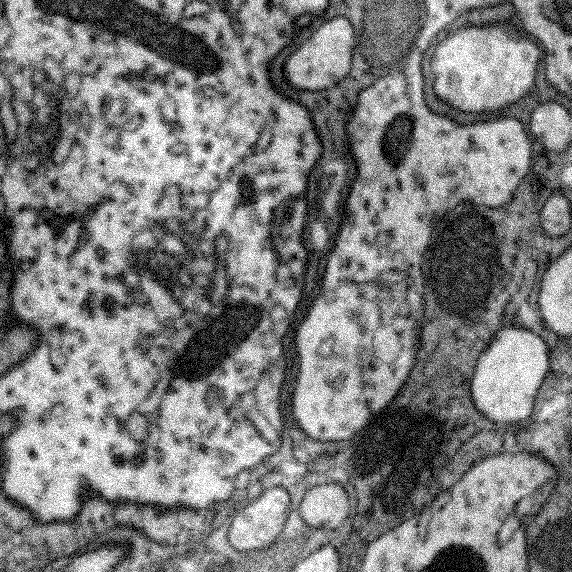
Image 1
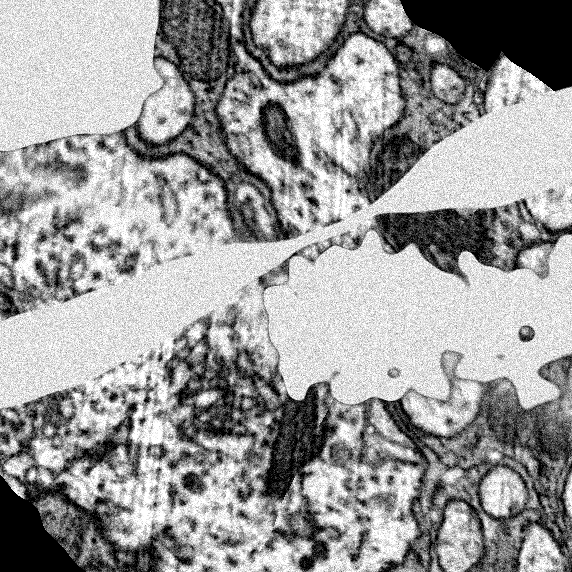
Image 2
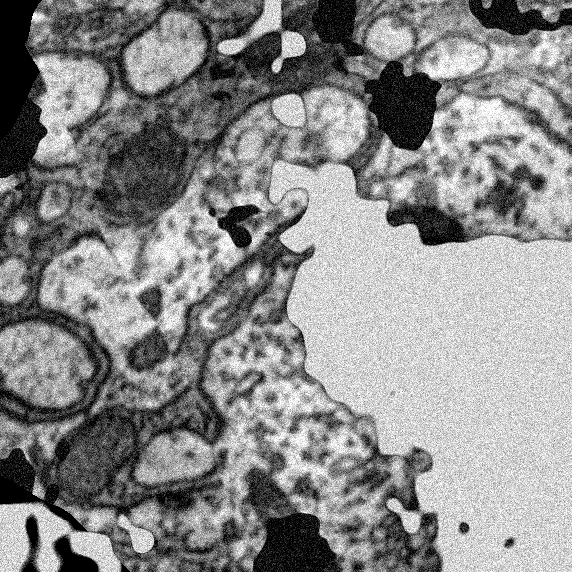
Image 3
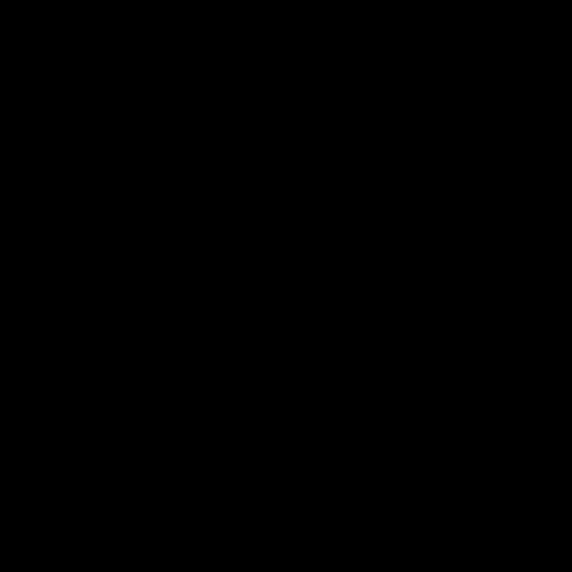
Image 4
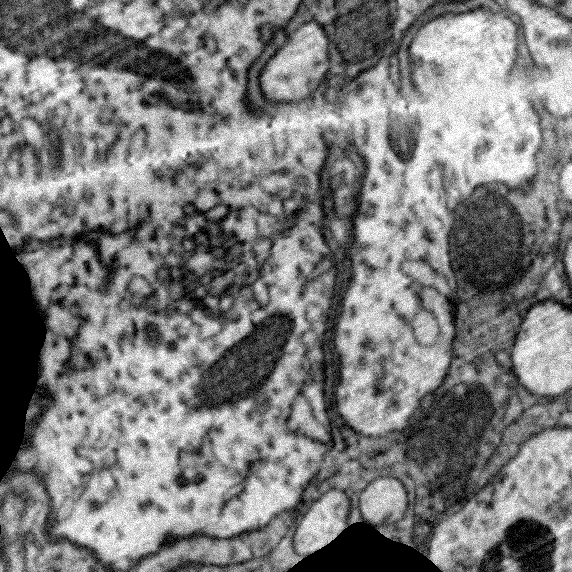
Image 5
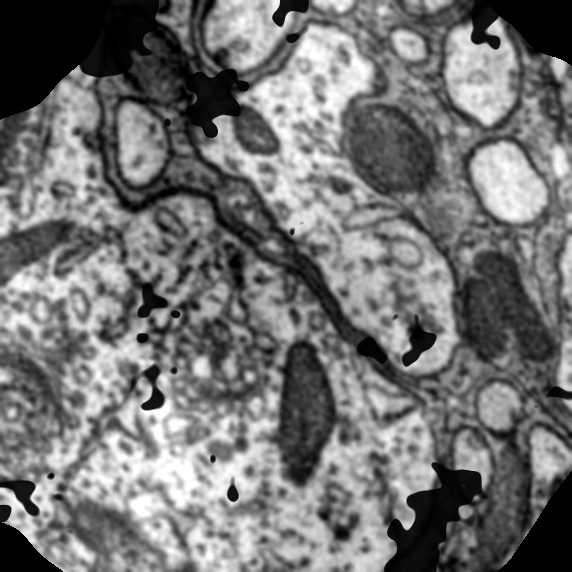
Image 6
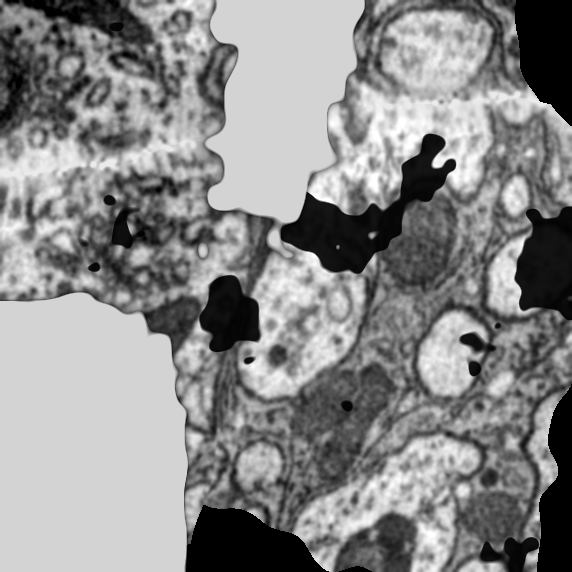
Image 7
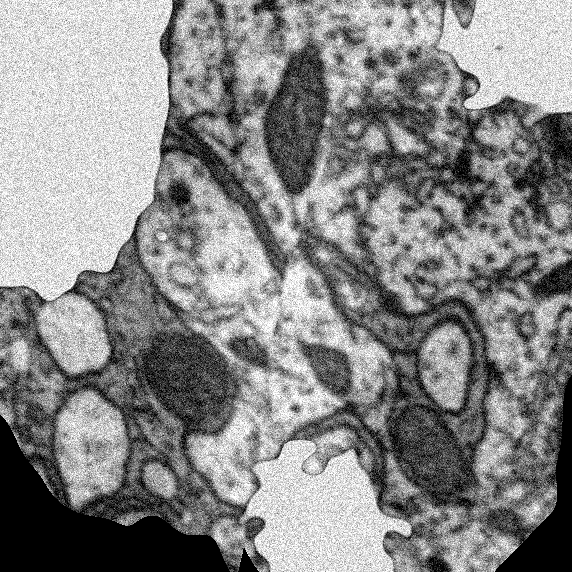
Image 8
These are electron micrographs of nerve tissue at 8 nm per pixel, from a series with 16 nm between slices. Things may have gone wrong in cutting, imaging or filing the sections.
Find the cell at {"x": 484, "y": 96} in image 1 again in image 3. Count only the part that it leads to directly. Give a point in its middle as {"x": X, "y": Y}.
{"x": 44, "y": 365}

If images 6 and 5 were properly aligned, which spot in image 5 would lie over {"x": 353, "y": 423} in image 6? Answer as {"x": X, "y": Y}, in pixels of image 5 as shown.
{"x": 266, "y": 411}

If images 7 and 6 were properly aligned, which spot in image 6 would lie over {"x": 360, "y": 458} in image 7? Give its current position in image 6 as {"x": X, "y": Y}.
{"x": 546, "y": 319}

